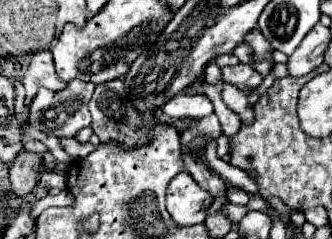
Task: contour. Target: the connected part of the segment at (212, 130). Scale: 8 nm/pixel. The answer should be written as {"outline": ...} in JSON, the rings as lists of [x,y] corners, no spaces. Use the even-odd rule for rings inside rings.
{"outline":[[[213,113],[213,115],[200,119],[197,125],[191,125],[189,129],[185,129],[185,131],[181,133],[181,145],[187,147],[189,141],[193,141],[198,135],[203,136],[206,140],[207,137],[215,137],[215,139],[217,139],[219,133],[221,133],[221,125],[219,125],[217,115]]]}

